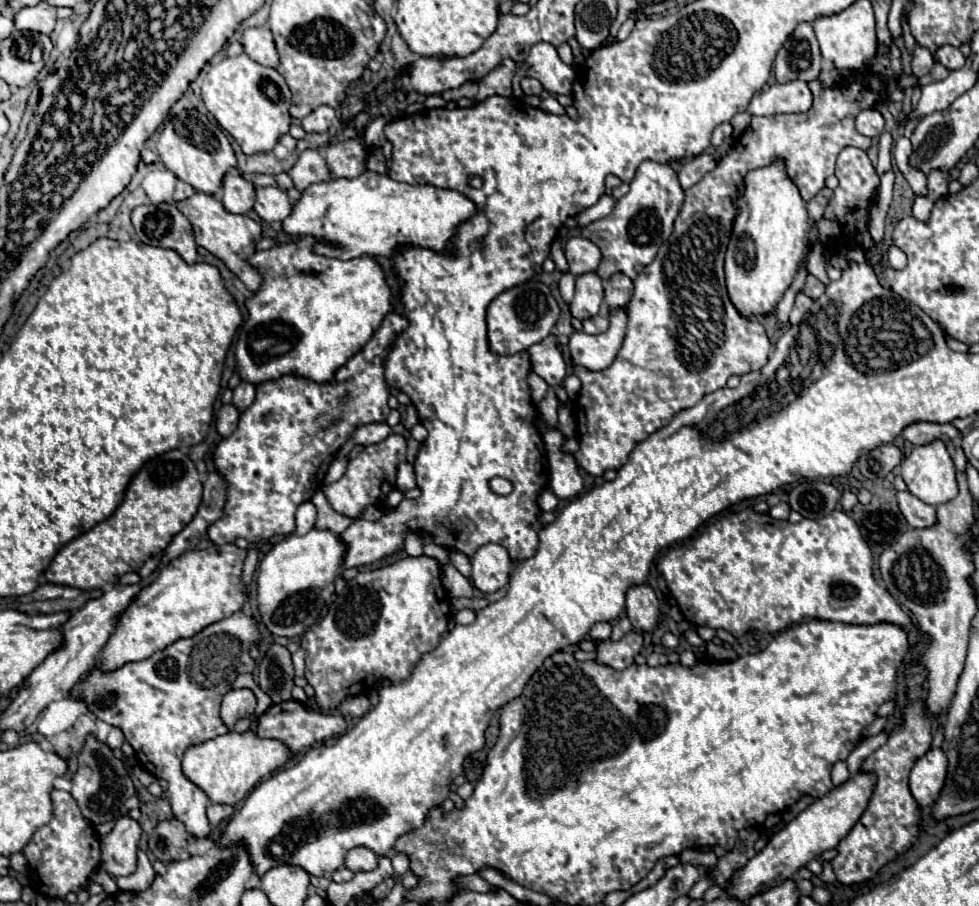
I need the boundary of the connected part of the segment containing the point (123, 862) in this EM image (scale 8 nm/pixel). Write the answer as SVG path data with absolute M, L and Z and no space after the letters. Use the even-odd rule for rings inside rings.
M121 817L113 831L105 835L101 849L101 867L115 877L133 875L137 867L137 843L141 827L129 817Z

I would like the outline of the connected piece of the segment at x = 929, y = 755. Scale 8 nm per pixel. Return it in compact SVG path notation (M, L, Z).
M929 749L913 765L909 775L909 787L915 801L921 807L931 807L937 801L937 795L941 793L941 787L945 785L947 767L949 767L949 761L943 749Z

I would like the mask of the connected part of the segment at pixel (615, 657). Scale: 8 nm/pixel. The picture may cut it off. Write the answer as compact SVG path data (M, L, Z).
M631 631L621 641L611 641L611 639L601 641L597 645L595 661L607 667L613 667L617 671L623 671L633 663L639 649L641 649L641 635Z

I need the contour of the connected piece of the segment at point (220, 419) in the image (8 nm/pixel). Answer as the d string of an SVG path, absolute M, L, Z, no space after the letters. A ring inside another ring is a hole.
M233 403L223 405L221 411L217 413L217 431L219 431L219 435L229 437L237 429L237 421L239 421L239 409Z

